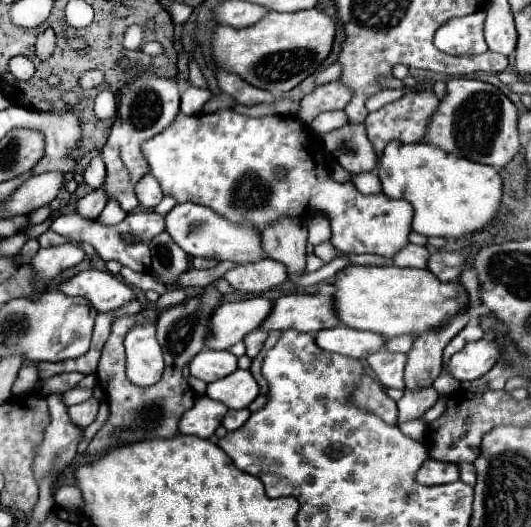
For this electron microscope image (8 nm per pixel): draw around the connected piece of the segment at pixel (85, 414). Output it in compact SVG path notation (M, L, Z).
M88 399L84 403L78 403L78 405L68 407L68 415L72 417L72 423L78 429L86 429L96 419L94 417L94 399Z

